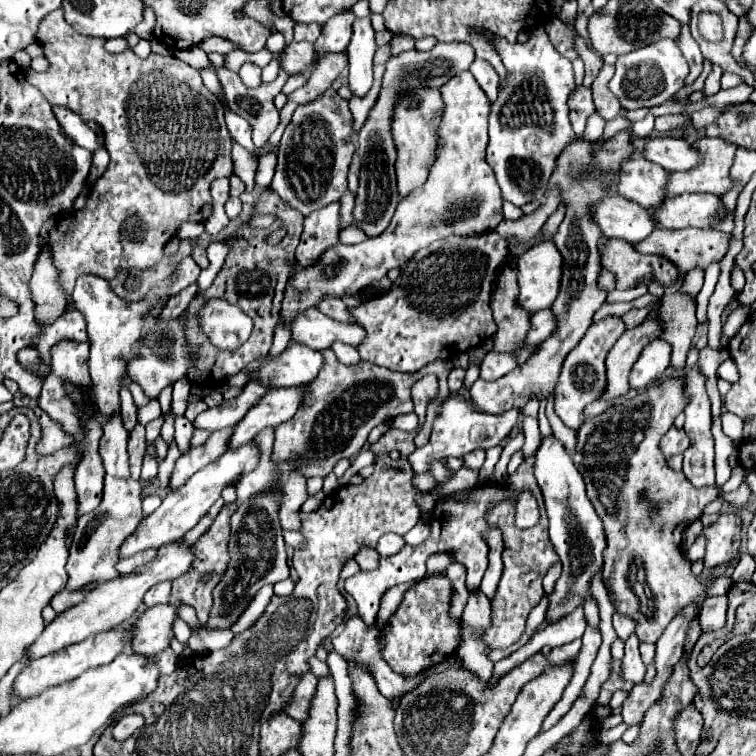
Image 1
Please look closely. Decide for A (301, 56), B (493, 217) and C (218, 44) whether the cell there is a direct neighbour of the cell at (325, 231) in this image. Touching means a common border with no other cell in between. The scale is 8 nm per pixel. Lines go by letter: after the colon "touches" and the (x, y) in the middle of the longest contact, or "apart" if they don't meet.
A: apart
B: touches (320, 257)
C: apart

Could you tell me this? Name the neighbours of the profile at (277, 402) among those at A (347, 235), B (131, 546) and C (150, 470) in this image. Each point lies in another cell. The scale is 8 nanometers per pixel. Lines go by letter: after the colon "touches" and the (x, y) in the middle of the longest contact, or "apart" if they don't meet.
A: apart
B: touches (238, 447)
C: apart

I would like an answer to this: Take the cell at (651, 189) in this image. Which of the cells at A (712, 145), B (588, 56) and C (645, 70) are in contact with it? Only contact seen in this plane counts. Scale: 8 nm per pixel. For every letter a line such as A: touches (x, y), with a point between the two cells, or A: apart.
A: touches (666, 185)
B: apart
C: apart

